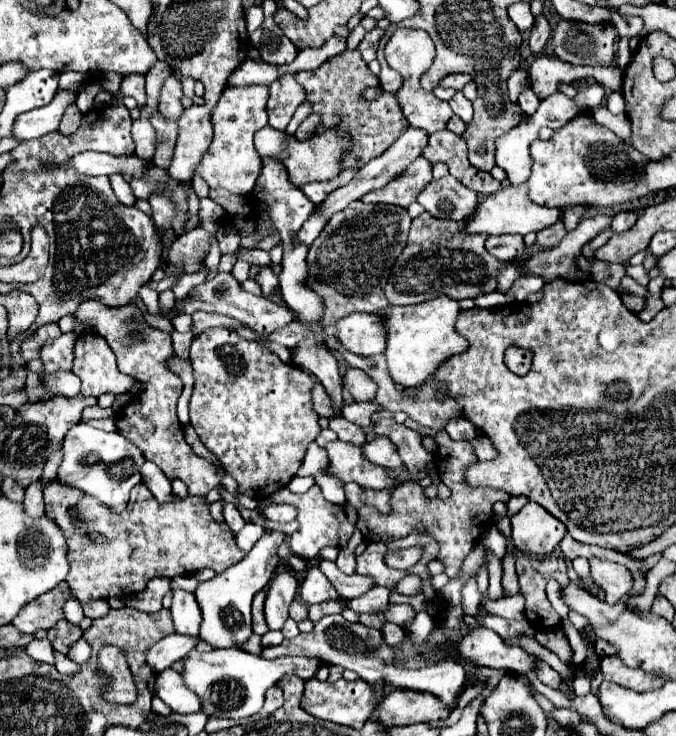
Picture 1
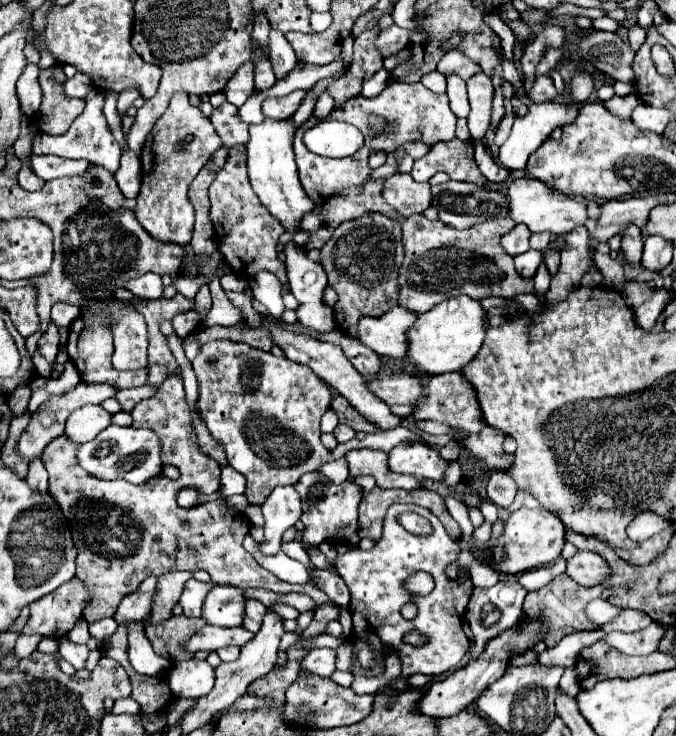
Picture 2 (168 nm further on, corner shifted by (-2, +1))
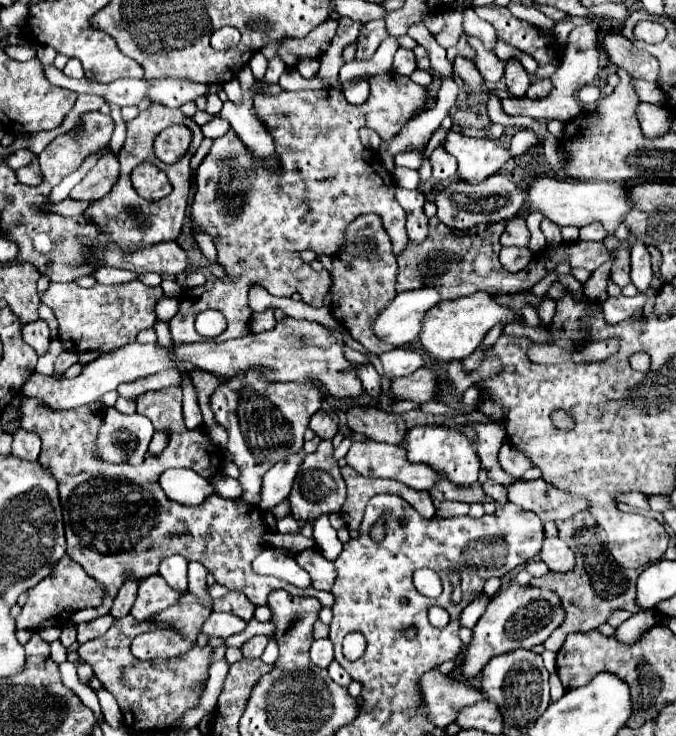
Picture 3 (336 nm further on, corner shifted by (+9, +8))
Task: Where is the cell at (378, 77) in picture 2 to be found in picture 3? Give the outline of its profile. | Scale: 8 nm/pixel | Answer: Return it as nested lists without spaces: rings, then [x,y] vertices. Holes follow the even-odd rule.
[[[358,80],[358,82],[346,82],[344,84],[344,96],[350,104],[362,104],[366,102],[370,92],[370,86],[366,80]]]

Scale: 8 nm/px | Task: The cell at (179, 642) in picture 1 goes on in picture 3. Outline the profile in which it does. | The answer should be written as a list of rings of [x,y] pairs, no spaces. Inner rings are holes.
[[[210,612],[208,620],[204,622],[202,630],[208,636],[220,636],[220,638],[228,638],[234,636],[238,632],[242,632],[246,628],[246,622],[234,614],[220,614],[220,612]]]

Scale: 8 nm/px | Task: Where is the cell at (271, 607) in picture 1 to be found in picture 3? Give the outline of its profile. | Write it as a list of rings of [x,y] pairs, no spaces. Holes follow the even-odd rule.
[[[254,636],[250,638],[244,646],[242,646],[242,652],[244,652],[244,658],[260,658],[264,648],[268,644],[268,636]]]

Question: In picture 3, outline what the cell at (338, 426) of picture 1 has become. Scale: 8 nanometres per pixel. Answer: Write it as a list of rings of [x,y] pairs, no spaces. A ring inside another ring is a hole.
[[[318,410],[310,422],[308,422],[308,428],[316,432],[316,436],[320,438],[334,438],[334,434],[338,432],[338,424],[324,412],[324,410]]]

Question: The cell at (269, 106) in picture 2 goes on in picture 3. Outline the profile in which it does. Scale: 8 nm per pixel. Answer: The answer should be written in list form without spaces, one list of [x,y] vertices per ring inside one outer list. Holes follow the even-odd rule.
[[[388,72],[384,76],[368,78],[370,96],[364,104],[352,106],[346,102],[344,94],[338,90],[302,90],[302,92],[280,92],[276,96],[258,94],[254,98],[254,112],[258,120],[268,128],[274,138],[278,168],[270,170],[268,162],[252,160],[252,154],[236,136],[234,130],[228,130],[224,136],[214,140],[212,150],[202,160],[196,170],[196,194],[190,206],[190,216],[200,224],[200,230],[210,232],[216,246],[216,262],[222,266],[226,278],[210,280],[200,288],[184,290],[182,304],[178,314],[170,320],[170,336],[174,342],[202,342],[210,340],[200,336],[194,330],[194,318],[208,310],[220,310],[226,320],[228,328],[214,342],[224,342],[232,338],[242,338],[250,334],[249,321],[253,311],[248,307],[248,290],[252,286],[266,288],[272,296],[292,296],[294,292],[302,294],[302,300],[314,308],[322,306],[322,300],[328,292],[330,278],[328,272],[316,272],[310,268],[308,262],[300,258],[302,250],[330,250],[338,252],[346,244],[346,226],[356,220],[360,214],[378,214],[382,218],[384,230],[392,242],[392,250],[398,256],[406,244],[408,234],[404,226],[404,208],[394,198],[394,182],[388,180],[386,174],[378,174],[376,168],[356,168],[356,150],[360,148],[358,130],[368,124],[368,128],[376,130],[382,140],[390,140],[397,135],[402,126],[420,110],[432,108],[436,102],[428,98],[424,86],[414,84],[410,78],[400,76],[396,72]]]

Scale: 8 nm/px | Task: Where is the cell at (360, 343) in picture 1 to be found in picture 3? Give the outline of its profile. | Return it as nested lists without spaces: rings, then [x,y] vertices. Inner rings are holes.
[[[424,286],[400,292],[394,302],[374,320],[374,332],[388,344],[406,346],[420,334],[426,312],[440,304],[436,286]]]

